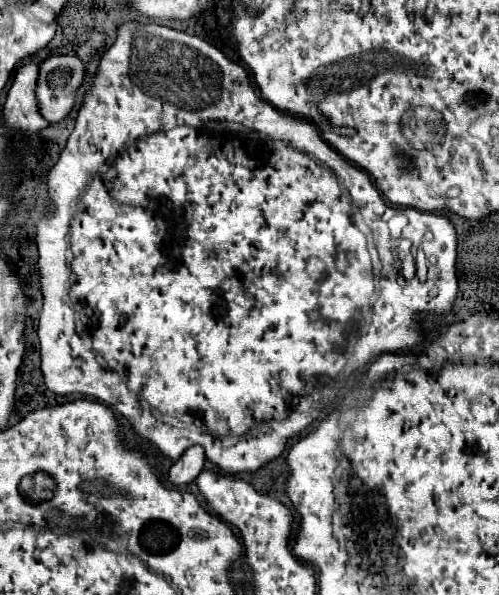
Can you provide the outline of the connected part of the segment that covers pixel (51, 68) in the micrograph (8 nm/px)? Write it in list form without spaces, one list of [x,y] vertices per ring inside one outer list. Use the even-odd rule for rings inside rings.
[[[51,56],[39,66],[37,106],[49,122],[61,122],[75,104],[77,90],[83,84],[83,64],[77,56]]]

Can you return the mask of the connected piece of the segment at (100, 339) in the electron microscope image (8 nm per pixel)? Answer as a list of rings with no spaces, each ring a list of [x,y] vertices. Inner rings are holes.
[[[149,24],[149,26],[145,26],[145,28],[133,28],[133,26],[121,26],[121,28],[119,28],[119,34],[117,34],[117,40],[115,40],[115,44],[113,44],[113,46],[111,46],[111,48],[109,48],[109,50],[107,50],[107,52],[105,52],[105,54],[103,54],[103,58],[101,58],[101,62],[99,62],[99,66],[97,66],[97,72],[95,72],[95,74],[93,74],[93,78],[91,78],[91,82],[89,82],[89,84],[87,84],[87,90],[85,90],[85,96],[83,96],[83,104],[81,104],[81,108],[79,108],[79,112],[77,112],[77,118],[75,118],[75,130],[73,130],[73,132],[71,132],[71,136],[69,136],[69,140],[67,140],[67,144],[65,144],[65,148],[63,148],[63,152],[61,152],[61,156],[59,156],[59,162],[57,162],[57,164],[55,164],[55,166],[53,166],[53,168],[51,168],[51,172],[49,172],[49,174],[47,174],[47,190],[49,190],[49,196],[51,196],[51,204],[53,204],[53,210],[51,210],[51,214],[49,214],[49,220],[41,220],[41,222],[39,222],[39,224],[37,224],[37,236],[35,236],[35,240],[37,240],[37,248],[39,248],[39,276],[41,276],[41,278],[39,278],[39,284],[41,284],[41,292],[43,292],[43,310],[41,310],[41,316],[39,316],[39,328],[37,328],[37,334],[39,334],[39,344],[41,344],[41,372],[43,372],[43,382],[45,382],[45,386],[47,386],[47,388],[49,388],[49,390],[51,390],[51,392],[55,392],[55,394],[59,394],[59,396],[65,396],[65,394],[73,394],[73,392],[79,392],[79,394],[85,394],[85,396],[91,396],[91,398],[95,398],[95,400],[99,400],[99,402],[103,402],[103,404],[107,404],[107,406],[111,406],[111,408],[113,408],[113,410],[117,410],[117,412],[119,412],[119,414],[121,414],[121,416],[123,416],[123,418],[125,418],[125,420],[127,420],[127,422],[129,422],[129,424],[131,424],[131,428],[133,428],[133,432],[135,432],[135,434],[137,434],[137,436],[141,436],[141,438],[145,438],[145,440],[149,440],[149,442],[153,442],[153,444],[155,444],[155,446],[157,446],[157,448],[159,448],[159,450],[161,450],[161,454],[163,454],[163,456],[167,456],[167,458],[169,458],[169,460],[173,460],[173,462],[175,462],[175,460],[179,460],[179,458],[181,458],[181,454],[183,454],[183,452],[185,452],[185,450],[187,450],[187,448],[189,448],[189,446],[195,446],[195,444],[199,444],[199,446],[203,446],[203,450],[205,450],[205,458],[207,458],[207,460],[209,460],[209,462],[213,462],[213,464],[215,464],[215,466],[219,466],[219,468],[221,468],[221,470],[223,470],[223,472],[227,472],[227,474],[239,474],[239,472],[255,472],[255,470],[259,470],[259,468],[261,468],[261,466],[265,466],[265,464],[267,464],[267,462],[271,462],[271,460],[275,460],[275,458],[277,458],[277,456],[281,456],[281,454],[283,454],[283,450],[285,450],[285,446],[287,446],[287,440],[289,440],[289,438],[293,438],[293,437],[294,437],[294,436],[298,436],[298,435],[299,435],[299,434],[300,434],[300,433],[301,433],[301,432],[302,432],[302,431],[304,431],[304,430],[305,430],[305,429],[306,429],[306,428],[307,428],[307,427],[308,427],[308,426],[309,426],[309,425],[310,425],[310,424],[313,424],[313,422],[315,422],[315,420],[317,420],[317,418],[319,418],[319,416],[320,416],[320,414],[321,414],[321,412],[322,412],[322,405],[321,405],[321,404],[320,404],[320,400],[321,400],[321,398],[323,398],[323,396],[324,396],[324,398],[326,398],[326,400],[328,400],[328,401],[330,401],[330,402],[334,402],[334,401],[335,401],[335,400],[336,400],[336,399],[337,399],[337,393],[338,393],[338,392],[337,392],[337,389],[336,389],[336,388],[333,388],[333,387],[332,387],[332,386],[331,386],[331,382],[335,382],[335,378],[337,378],[337,376],[335,376],[335,374],[339,374],[339,370],[343,370],[343,366],[345,366],[345,373],[347,373],[347,380],[348,380],[348,379],[349,379],[349,378],[350,378],[350,377],[351,377],[351,376],[352,376],[352,375],[353,375],[353,374],[351,374],[351,375],[350,375],[350,376],[348,376],[348,368],[349,368],[349,366],[351,366],[351,372],[357,372],[357,371],[362,371],[362,370],[363,370],[363,369],[364,369],[364,368],[365,368],[365,367],[366,367],[366,366],[365,366],[365,364],[367,364],[367,362],[368,362],[368,363],[370,363],[370,362],[371,362],[371,360],[373,360],[373,359],[374,359],[374,358],[376,358],[376,357],[377,357],[377,354],[383,354],[383,352],[403,352],[403,350],[411,350],[411,348],[415,348],[415,346],[419,346],[419,344],[421,344],[421,342],[423,342],[423,326],[421,326],[421,324],[423,324],[423,314],[437,314],[437,316],[445,316],[445,314],[449,314],[449,312],[451,312],[451,308],[453,308],[453,302],[455,302],[455,296],[457,296],[457,292],[459,292],[459,282],[457,282],[457,270],[455,270],[455,262],[457,262],[457,234],[455,234],[455,228],[453,228],[453,224],[451,224],[451,220],[447,220],[447,218],[443,218],[443,216],[431,216],[431,214],[425,214],[425,212],[419,212],[419,210],[417,210],[417,209],[414,209],[414,208],[393,208],[393,206],[389,206],[389,204],[385,204],[385,202],[383,202],[383,198],[381,198],[381,196],[379,196],[379,192],[377,192],[377,188],[375,188],[375,184],[373,184],[373,182],[371,182],[371,178],[369,178],[369,174],[367,174],[367,172],[365,172],[365,170],[359,170],[359,168],[355,168],[355,166],[353,166],[353,164],[351,164],[351,162],[347,162],[347,160],[345,160],[345,158],[343,158],[343,156],[341,156],[341,154],[339,154],[339,152],[337,152],[337,150],[333,150],[333,148],[331,148],[331,146],[329,146],[329,144],[327,144],[327,142],[325,142],[325,140],[321,140],[321,136],[319,136],[319,132],[317,132],[317,128],[315,128],[315,124],[311,124],[311,122],[309,122],[309,120],[307,120],[307,118],[297,118],[297,116],[291,116],[291,114],[285,114],[285,112],[279,112],[279,110],[277,110],[277,108],[275,108],[275,106],[273,106],[273,104],[269,104],[269,102],[267,102],[267,100],[263,100],[263,98],[259,98],[259,96],[257,96],[257,92],[255,92],[255,88],[253,88],[253,84],[251,84],[251,82],[249,82],[249,74],[247,74],[247,70],[245,70],[245,68],[243,68],[243,66],[241,66],[241,64],[237,64],[237,62],[233,62],[233,60],[229,60],[229,58],[227,58],[227,56],[225,56],[225,54],[223,54],[223,52],[221,52],[221,50],[219,50],[219,48],[215,48],[215,46],[213,46],[213,44],[209,44],[209,42],[205,42],[205,40],[201,40],[201,38],[197,38],[197,36],[189,36],[189,34],[185,34],[185,32],[179,32],[179,30],[173,30],[173,28],[167,28],[167,26],[155,26],[155,24]],[[217,80],[219,80],[219,82],[221,82],[221,96],[219,96],[219,102],[217,102],[217,104],[215,104],[215,88],[217,88]],[[406,225],[407,225],[407,228],[405,228],[405,232],[409,232],[409,238],[411,238],[411,240],[413,240],[413,248],[419,248],[419,246],[421,246],[421,244],[423,244],[423,248],[425,248],[425,254],[427,254],[427,262],[429,262],[429,264],[431,264],[431,266],[429,266],[429,264],[427,264],[427,268],[429,268],[429,270],[427,270],[427,280],[425,280],[425,282],[423,282],[423,284],[421,284],[421,282],[419,282],[419,278],[417,278],[417,276],[415,276],[415,278],[413,278],[413,280],[409,280],[409,282],[405,282],[405,286],[403,286],[403,288],[401,288],[401,290],[391,290],[391,294],[387,294],[387,290],[381,290],[381,292],[380,292],[380,286],[379,286],[379,278],[380,278],[380,276],[379,276],[379,273],[380,273],[380,270],[381,270],[381,268],[382,268],[382,264],[381,264],[381,261],[380,261],[380,259],[379,259],[379,254],[378,254],[378,251],[377,251],[377,244],[376,244],[376,242],[375,242],[375,239],[374,239],[374,236],[373,236],[373,234],[387,234],[387,238],[400,238],[400,234],[402,234],[402,230],[403,230],[403,228],[404,228],[404,227],[405,227],[405,226],[406,226]],[[69,236],[71,236],[71,252],[73,252],[73,262],[71,262],[71,270],[73,270],[73,280],[71,280],[71,292],[67,292],[67,284],[69,284],[69,274],[71,274],[71,270],[69,270],[69,268],[67,268],[67,248],[69,248]],[[69,296],[71,296],[71,302],[73,302],[73,304],[75,304],[75,310],[85,310],[85,308],[89,308],[89,310],[93,310],[93,314],[91,314],[91,316],[93,316],[93,320],[89,320],[89,324],[87,324],[87,330],[89,330],[89,336],[91,336],[91,340],[93,340],[93,350],[95,350],[95,352],[99,352],[99,354],[101,354],[101,356],[103,356],[103,360],[105,360],[105,362],[107,362],[107,364],[109,364],[109,368],[113,368],[113,370],[117,370],[117,372],[119,372],[119,374],[121,374],[121,376],[123,376],[123,378],[121,378],[121,376],[119,376],[119,374],[117,374],[117,372],[113,372],[113,370],[109,370],[109,368],[105,368],[105,366],[101,366],[101,364],[99,364],[99,362],[97,362],[97,358],[95,358],[95,352],[93,352],[93,350],[91,350],[91,348],[89,348],[89,336],[87,336],[87,334],[77,334],[77,326],[75,326],[75,312],[73,312],[73,308],[71,308],[71,304],[69,304]],[[374,302],[375,302],[375,318],[373,318],[373,326],[371,326],[371,334],[369,334],[369,336],[365,336],[365,344],[363,344],[363,338],[361,338],[361,340],[359,340],[359,338],[357,338],[357,342],[355,342],[355,344],[353,344],[353,346],[351,346],[351,352],[347,352],[347,358],[345,358],[345,356],[343,356],[343,348],[341,348],[341,346],[343,346],[343,344],[345,344],[345,340],[347,340],[347,338],[353,338],[353,336],[355,336],[355,334],[357,334],[357,336],[359,336],[359,332],[355,332],[355,330],[359,330],[359,324],[361,324],[361,320],[363,320],[363,312],[365,312],[365,308],[371,308],[371,323],[372,323],[372,317],[373,317],[373,314],[372,314],[372,306],[373,306],[373,304],[374,304]],[[135,392],[137,392],[137,394],[139,394],[139,396],[141,396],[141,398],[143,398],[143,400],[145,400],[145,402],[147,402],[147,404],[149,404],[149,406],[153,406],[153,408],[155,408],[155,410],[157,410],[157,412],[159,412],[159,414],[163,414],[163,416],[169,416],[169,418],[175,418],[175,420],[179,420],[179,422],[183,422],[183,424],[187,424],[187,426],[197,426],[197,428],[201,428],[201,430],[205,430],[205,432],[199,432],[199,430],[189,430],[189,428],[177,428],[177,426],[173,426],[173,424],[167,424],[167,422],[163,422],[163,420],[157,420],[157,418],[155,418],[155,416],[153,416],[153,414],[151,414],[151,412],[149,412],[149,406],[147,406],[147,404],[145,404],[145,402],[143,402],[143,400],[141,400],[141,398],[139,398],[139,396],[137,396],[137,394],[135,394]]]

